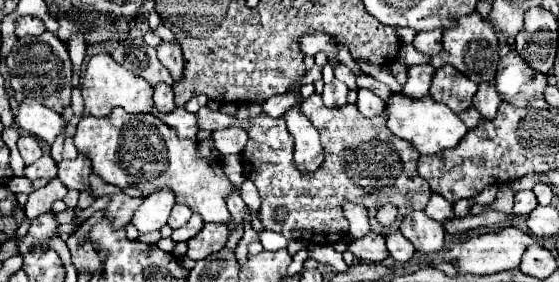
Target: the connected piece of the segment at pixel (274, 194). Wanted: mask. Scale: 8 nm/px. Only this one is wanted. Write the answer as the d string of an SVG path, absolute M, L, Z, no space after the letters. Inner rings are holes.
M317 93L303 99L299 109L319 131L319 141L325 153L325 161L315 173L299 175L293 161L293 139L283 117L273 119L261 113L255 119L237 121L237 125L241 125L249 135L241 153L241 163L247 177L259 189L263 201L259 221L263 229L281 233L285 239L299 239L313 245L333 245L347 235L347 221L343 217L345 201L363 205L369 211L373 231L381 235L397 231L409 209L425 207L425 181L417 173L419 151L387 129L385 115L367 119L353 103L329 109ZM387 203L395 205L399 211L391 227L383 227L375 219L377 211ZM279 205L283 205L289 213L283 223L275 223L273 219L275 207Z

